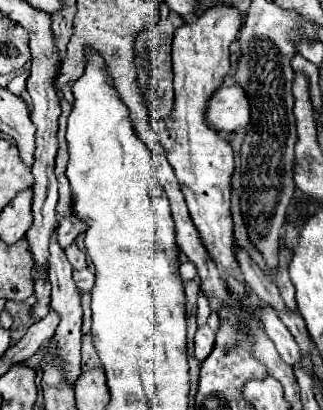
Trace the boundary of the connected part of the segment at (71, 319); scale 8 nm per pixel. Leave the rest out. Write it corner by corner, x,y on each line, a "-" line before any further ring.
53,235
51,239
51,247
49,247
49,281
51,281
51,309
55,309
61,317
61,323
55,331
55,343
59,347
59,353
61,357
65,359
65,375
67,375
67,381
73,383
79,375
81,375
81,317
83,317
83,309
81,309
81,291
79,287
75,285
73,281
73,267
69,265
67,257
65,257
65,251
59,247
57,243
57,237

